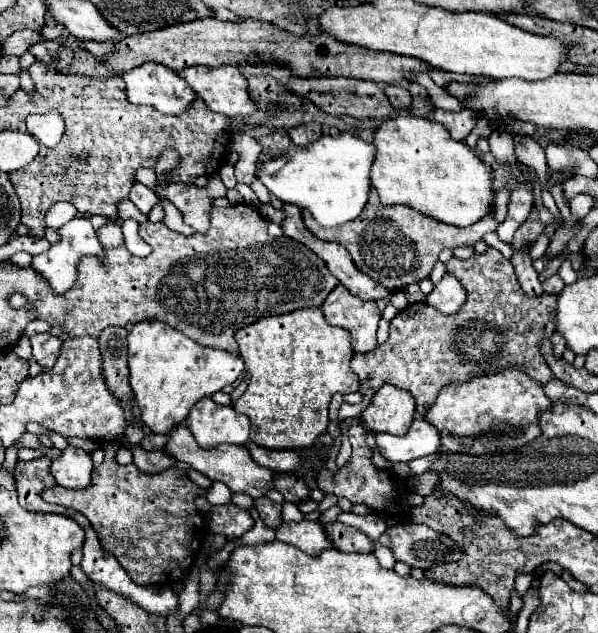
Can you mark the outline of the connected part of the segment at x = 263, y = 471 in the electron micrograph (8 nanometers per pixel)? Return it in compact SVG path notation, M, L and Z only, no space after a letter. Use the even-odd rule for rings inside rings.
M179 424L179 428L171 428L169 440L167 440L163 452L173 456L179 462L187 462L193 470L201 472L209 480L219 480L219 482L227 484L231 492L249 492L253 498L259 498L259 496L265 496L267 490L273 488L273 472L269 468L255 464L247 452L247 448L233 446L233 444L221 444L219 448L203 450L203 448L199 448L199 444L195 442L195 436L191 436L191 430L185 424Z

